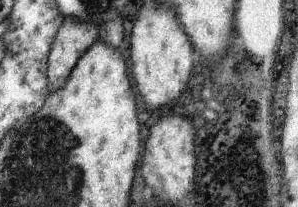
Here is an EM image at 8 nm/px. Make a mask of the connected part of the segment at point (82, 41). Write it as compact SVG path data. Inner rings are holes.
M63 16L48 55L47 87L50 93L63 87L81 55L99 38L98 26L97 21Z

